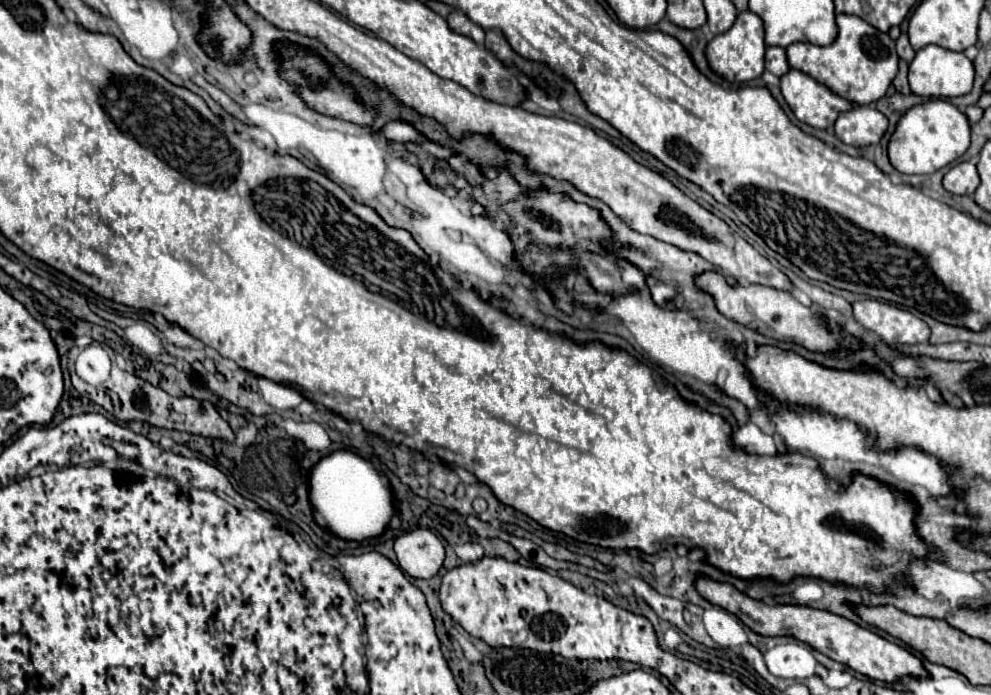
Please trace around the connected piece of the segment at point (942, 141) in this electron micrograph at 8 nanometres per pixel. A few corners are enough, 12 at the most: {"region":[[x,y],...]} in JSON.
{"region":[[947,100],[903,114],[889,160],[933,174],[961,158],[967,116]]}

